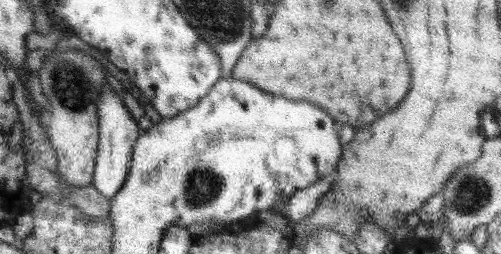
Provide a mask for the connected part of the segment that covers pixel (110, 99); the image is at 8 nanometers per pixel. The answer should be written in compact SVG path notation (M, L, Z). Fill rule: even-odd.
M112 88L104 89L98 95L96 106L98 106L99 142L95 153L95 168L91 184L106 199L111 200L124 185L124 180L128 175L132 161L134 142L138 140L142 131L137 126L137 122L128 111L126 105L120 101L120 97Z

